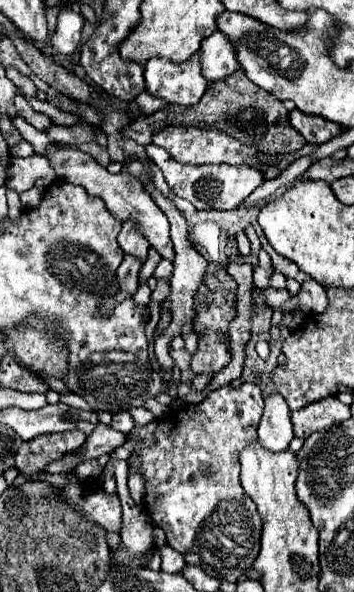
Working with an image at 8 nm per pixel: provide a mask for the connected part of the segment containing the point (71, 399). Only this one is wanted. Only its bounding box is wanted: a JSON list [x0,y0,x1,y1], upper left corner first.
[60,392,92,410]

